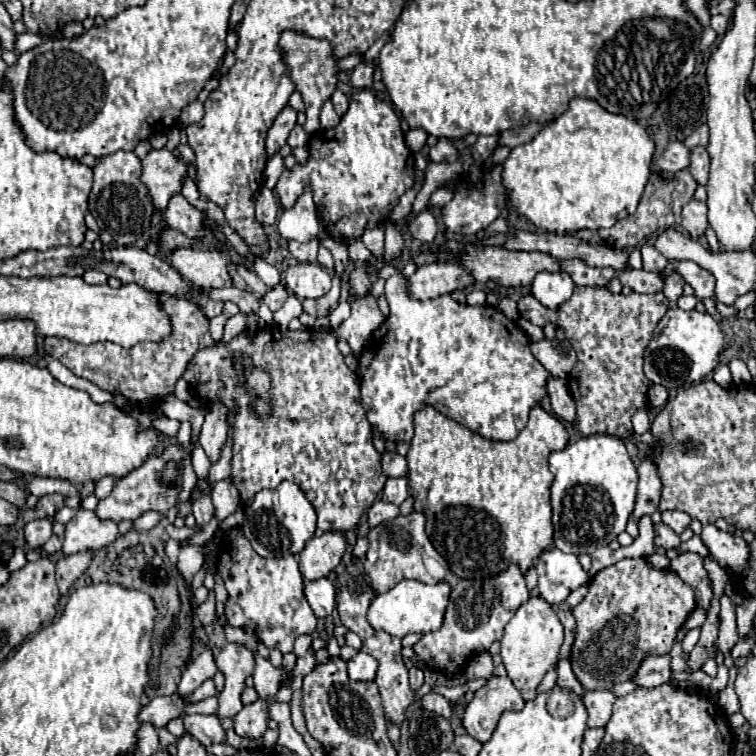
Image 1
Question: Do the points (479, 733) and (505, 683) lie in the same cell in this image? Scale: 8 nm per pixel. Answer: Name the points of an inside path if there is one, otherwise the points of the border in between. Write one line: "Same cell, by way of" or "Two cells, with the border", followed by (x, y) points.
Same cell, by way of (475, 714)

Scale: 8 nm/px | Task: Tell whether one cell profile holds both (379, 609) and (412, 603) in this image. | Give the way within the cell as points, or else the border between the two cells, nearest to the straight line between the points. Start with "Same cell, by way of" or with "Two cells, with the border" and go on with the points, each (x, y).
Same cell, by way of (396, 607)

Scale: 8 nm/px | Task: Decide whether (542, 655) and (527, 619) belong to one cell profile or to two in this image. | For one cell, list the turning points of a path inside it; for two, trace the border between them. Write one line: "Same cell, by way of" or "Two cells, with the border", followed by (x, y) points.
Same cell, by way of (534, 637)

